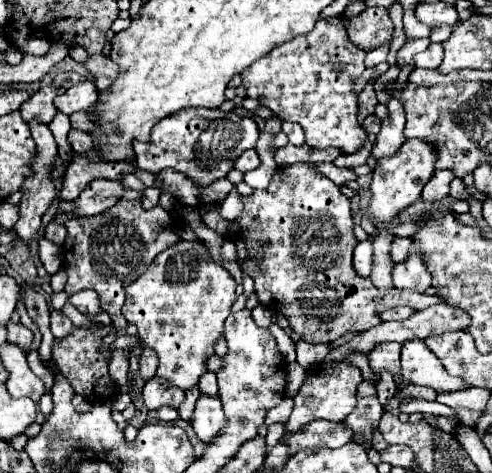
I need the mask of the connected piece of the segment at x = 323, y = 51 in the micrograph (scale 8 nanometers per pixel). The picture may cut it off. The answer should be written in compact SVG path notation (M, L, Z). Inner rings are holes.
M321 18L317 20L317 26L309 36L297 36L281 46L277 46L269 56L257 60L253 66L249 66L241 78L243 78L243 88L247 90L247 98L259 100L259 104L271 108L279 120L285 122L299 122L305 130L307 144L317 150L325 148L337 148L343 154L355 154L363 148L367 140L365 128L359 124L359 94L353 90L355 80L365 72L365 50L355 46L349 38L347 32L341 24L341 18Z

